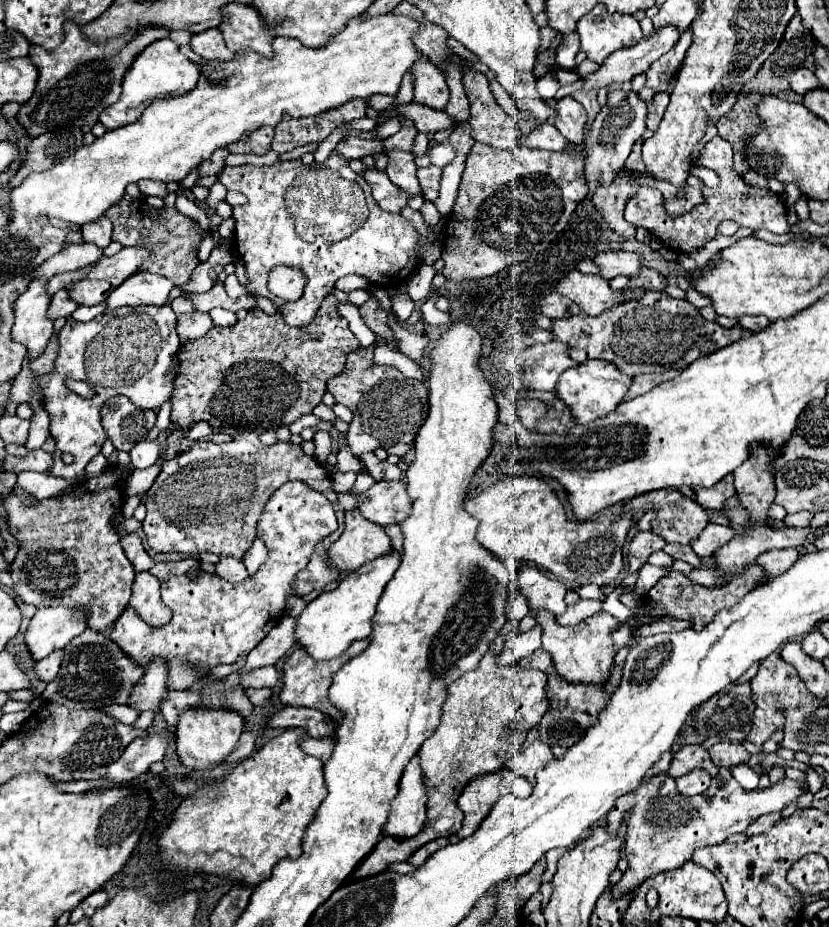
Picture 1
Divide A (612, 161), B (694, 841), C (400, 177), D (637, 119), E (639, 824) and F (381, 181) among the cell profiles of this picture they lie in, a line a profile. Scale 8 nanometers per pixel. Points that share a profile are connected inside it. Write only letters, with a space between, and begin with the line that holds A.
A D
B E
C
F

